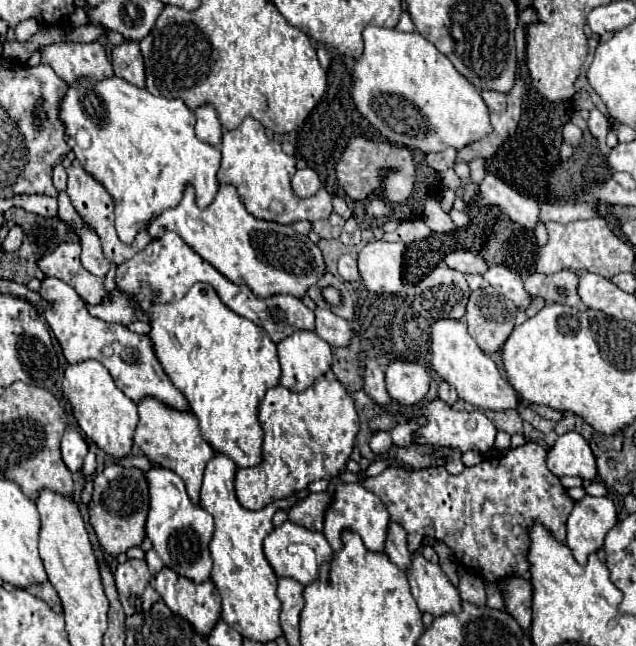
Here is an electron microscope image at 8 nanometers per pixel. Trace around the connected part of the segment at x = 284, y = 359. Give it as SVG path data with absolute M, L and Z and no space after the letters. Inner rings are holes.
M297 329L293 335L285 337L277 343L279 363L281 363L281 379L279 383L291 391L305 391L313 385L313 381L325 375L331 369L331 345L323 341L315 331Z

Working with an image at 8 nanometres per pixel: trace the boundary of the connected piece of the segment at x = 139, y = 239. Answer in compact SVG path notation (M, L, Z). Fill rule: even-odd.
M77 161L67 169L67 175L69 175L67 195L69 195L69 199L71 199L73 207L75 207L75 211L81 215L81 219L83 219L91 229L97 231L97 235L99 235L99 239L101 239L101 245L103 245L103 253L105 253L105 257L107 257L109 261L113 261L113 263L117 263L117 265L119 265L119 263L125 263L125 259L131 259L137 251L141 251L141 249L151 241L149 233L143 229L143 231L137 233L137 237L135 237L135 241L133 241L131 245L123 243L123 241L117 237L115 227L113 227L115 215L113 215L113 199L111 199L109 191L107 191L93 175L89 175Z

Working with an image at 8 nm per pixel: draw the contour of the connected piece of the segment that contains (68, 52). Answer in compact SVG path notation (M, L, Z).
M57 43L39 51L41 63L51 65L65 83L79 77L105 79L113 75L105 49L99 43Z

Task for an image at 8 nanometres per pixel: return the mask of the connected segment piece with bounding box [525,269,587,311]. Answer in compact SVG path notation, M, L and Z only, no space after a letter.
M567 269L553 275L541 275L541 273L529 275L525 281L525 291L529 295L539 295L545 301L563 303L579 311L587 309L577 295L577 275Z

